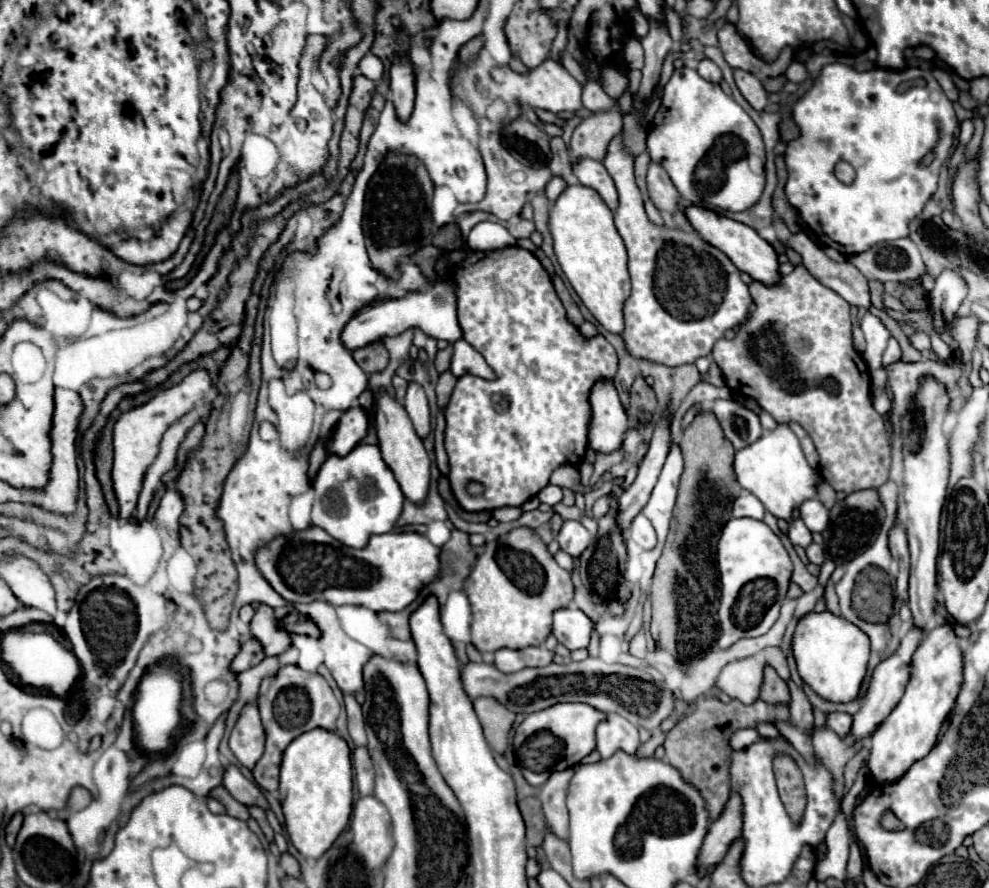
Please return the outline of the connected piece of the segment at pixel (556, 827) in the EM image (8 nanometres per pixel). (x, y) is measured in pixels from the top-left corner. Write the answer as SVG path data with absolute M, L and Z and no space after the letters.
M571 767L551 773L551 777L541 787L541 793L539 793L539 801L543 805L543 813L545 813L545 819L551 827L551 831L563 839L567 839L567 835L569 835L569 817L567 817L565 799L567 799L569 781L571 781L573 773L575 771Z

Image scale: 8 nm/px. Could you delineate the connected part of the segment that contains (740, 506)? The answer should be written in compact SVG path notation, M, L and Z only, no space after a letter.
M741 491L741 495L733 503L733 517L763 519L763 515L765 515L765 509L763 509L761 501L755 495L751 495L747 491Z

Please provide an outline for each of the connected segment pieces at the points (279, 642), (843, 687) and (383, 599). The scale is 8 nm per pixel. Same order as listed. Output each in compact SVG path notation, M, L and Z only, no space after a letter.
M261 605L255 611L255 617L249 625L249 635L259 641L267 657L283 653L291 643L291 635L277 625L277 619L273 619L273 609L267 605Z
M829 611L807 613L797 623L793 635L793 653L801 679L819 697L833 703L847 703L859 695L869 661L869 637L853 623L847 623Z
M311 525L303 531L277 535L269 543L261 545L255 551L255 565L259 573L265 577L265 581L291 605L313 603L321 599L321 601L329 601L331 605L359 605L375 613L381 613L381 611L405 609L417 597L421 587L437 577L439 547L431 545L419 533L383 533L383 535L371 535L369 543L363 549L353 549L333 539L321 527Z

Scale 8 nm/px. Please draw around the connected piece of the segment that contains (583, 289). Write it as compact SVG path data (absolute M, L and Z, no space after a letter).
M567 185L565 191L557 197L557 201L549 209L549 231L553 237L553 249L557 261L569 279L575 293L581 297L583 305L591 311L591 315L611 333L623 331L623 301L631 293L631 283L627 277L627 253L623 239L615 233L613 211L603 203L599 193L585 185Z

